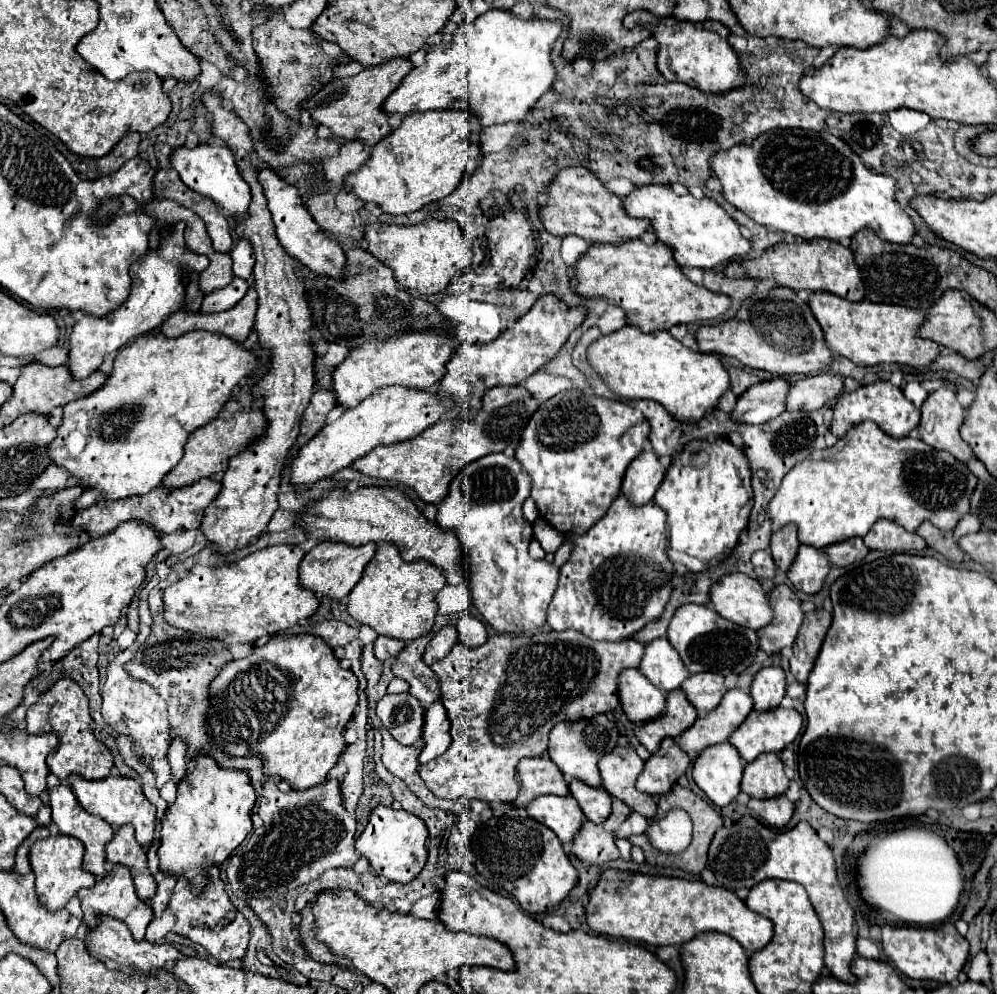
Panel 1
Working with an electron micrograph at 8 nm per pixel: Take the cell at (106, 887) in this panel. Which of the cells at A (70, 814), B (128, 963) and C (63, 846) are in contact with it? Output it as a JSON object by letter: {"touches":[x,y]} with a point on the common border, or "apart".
{"A":{"touches":[103,875]},"B":{"touches":[118,920]},"C":{"touches":[86,887]}}

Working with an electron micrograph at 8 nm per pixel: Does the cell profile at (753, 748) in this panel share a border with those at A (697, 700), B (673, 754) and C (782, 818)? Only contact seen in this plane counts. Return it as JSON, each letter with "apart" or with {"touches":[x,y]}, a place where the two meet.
{"A":"apart","B":"apart","C":"apart"}

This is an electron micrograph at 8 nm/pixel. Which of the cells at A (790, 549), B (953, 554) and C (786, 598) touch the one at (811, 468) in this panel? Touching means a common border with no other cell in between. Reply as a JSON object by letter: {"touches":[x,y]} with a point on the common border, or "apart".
{"A":{"touches":[797,530]},"B":{"touches":[933,525]},"C":"apart"}

